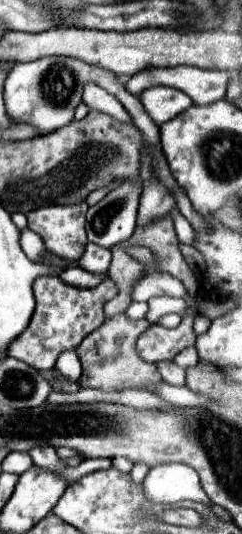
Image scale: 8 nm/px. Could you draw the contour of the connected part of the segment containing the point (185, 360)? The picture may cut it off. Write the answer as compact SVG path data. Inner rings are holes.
M188 347L184 351L180 351L176 357L174 357L174 363L180 365L180 367L192 367L198 363L198 353L196 353L196 347Z

